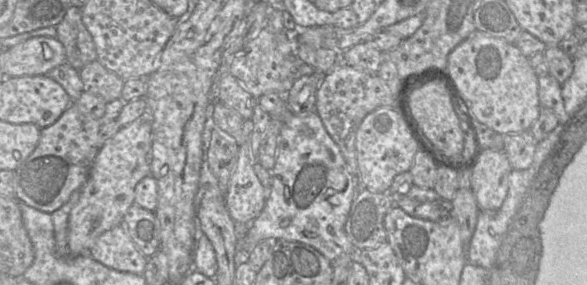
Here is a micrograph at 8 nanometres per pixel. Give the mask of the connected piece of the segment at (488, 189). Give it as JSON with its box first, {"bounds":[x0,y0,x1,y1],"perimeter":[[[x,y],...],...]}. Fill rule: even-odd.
{"bounds":[471,151,512,211],"perimeter":[[[504,151],[483,152],[471,173],[471,190],[480,211],[495,211],[502,206],[512,170]]]}

